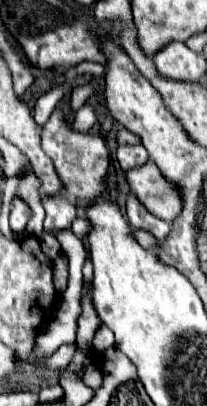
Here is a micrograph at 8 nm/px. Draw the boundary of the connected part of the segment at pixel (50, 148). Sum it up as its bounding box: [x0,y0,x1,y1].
[41,109,109,201]

